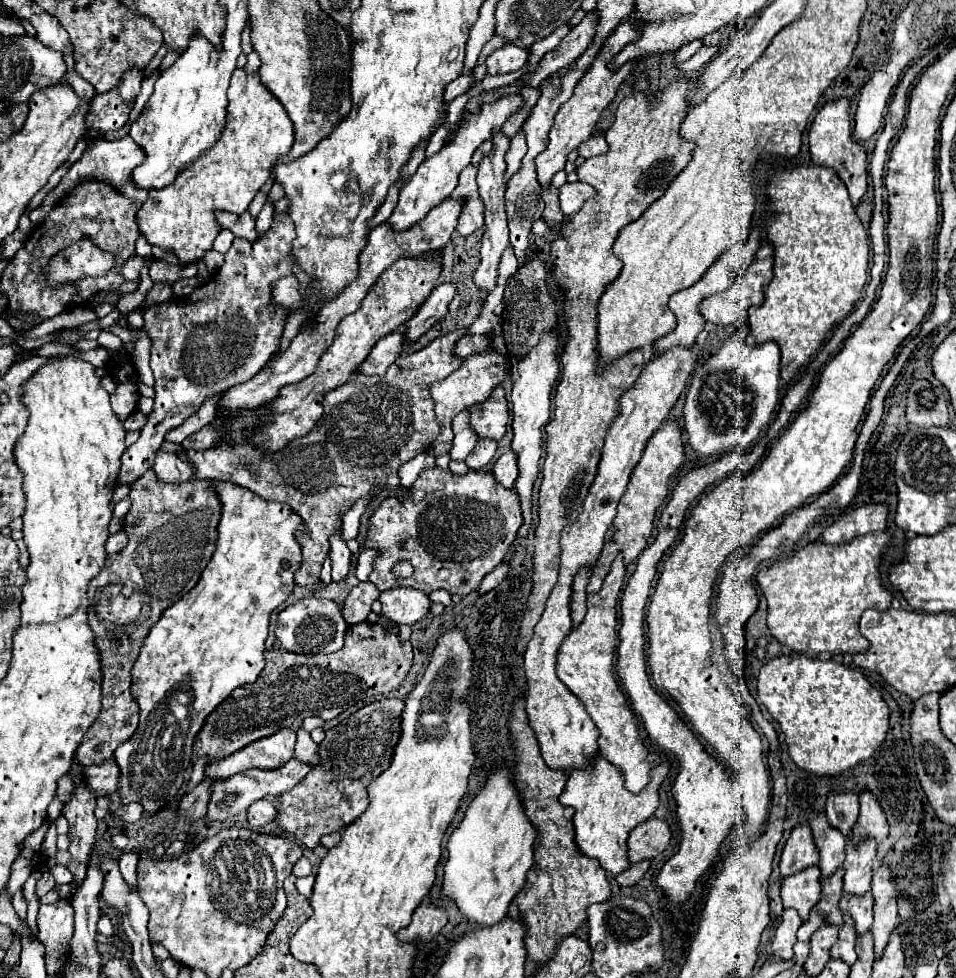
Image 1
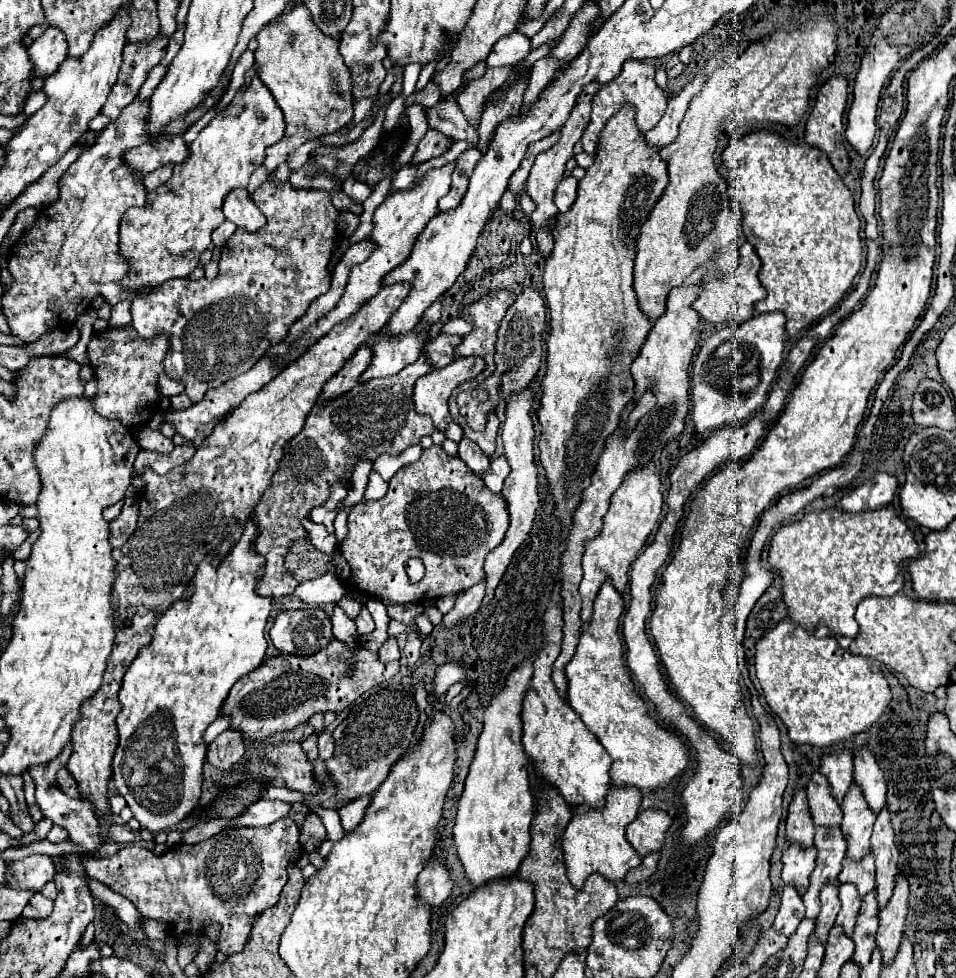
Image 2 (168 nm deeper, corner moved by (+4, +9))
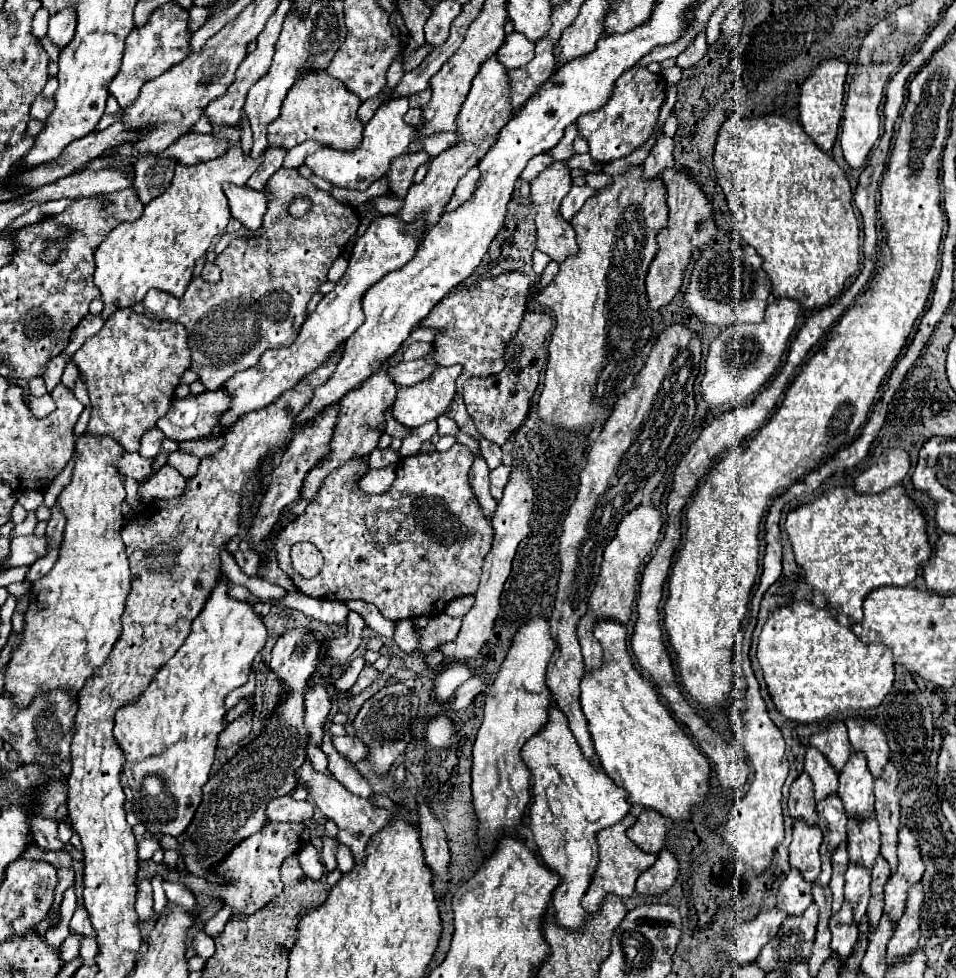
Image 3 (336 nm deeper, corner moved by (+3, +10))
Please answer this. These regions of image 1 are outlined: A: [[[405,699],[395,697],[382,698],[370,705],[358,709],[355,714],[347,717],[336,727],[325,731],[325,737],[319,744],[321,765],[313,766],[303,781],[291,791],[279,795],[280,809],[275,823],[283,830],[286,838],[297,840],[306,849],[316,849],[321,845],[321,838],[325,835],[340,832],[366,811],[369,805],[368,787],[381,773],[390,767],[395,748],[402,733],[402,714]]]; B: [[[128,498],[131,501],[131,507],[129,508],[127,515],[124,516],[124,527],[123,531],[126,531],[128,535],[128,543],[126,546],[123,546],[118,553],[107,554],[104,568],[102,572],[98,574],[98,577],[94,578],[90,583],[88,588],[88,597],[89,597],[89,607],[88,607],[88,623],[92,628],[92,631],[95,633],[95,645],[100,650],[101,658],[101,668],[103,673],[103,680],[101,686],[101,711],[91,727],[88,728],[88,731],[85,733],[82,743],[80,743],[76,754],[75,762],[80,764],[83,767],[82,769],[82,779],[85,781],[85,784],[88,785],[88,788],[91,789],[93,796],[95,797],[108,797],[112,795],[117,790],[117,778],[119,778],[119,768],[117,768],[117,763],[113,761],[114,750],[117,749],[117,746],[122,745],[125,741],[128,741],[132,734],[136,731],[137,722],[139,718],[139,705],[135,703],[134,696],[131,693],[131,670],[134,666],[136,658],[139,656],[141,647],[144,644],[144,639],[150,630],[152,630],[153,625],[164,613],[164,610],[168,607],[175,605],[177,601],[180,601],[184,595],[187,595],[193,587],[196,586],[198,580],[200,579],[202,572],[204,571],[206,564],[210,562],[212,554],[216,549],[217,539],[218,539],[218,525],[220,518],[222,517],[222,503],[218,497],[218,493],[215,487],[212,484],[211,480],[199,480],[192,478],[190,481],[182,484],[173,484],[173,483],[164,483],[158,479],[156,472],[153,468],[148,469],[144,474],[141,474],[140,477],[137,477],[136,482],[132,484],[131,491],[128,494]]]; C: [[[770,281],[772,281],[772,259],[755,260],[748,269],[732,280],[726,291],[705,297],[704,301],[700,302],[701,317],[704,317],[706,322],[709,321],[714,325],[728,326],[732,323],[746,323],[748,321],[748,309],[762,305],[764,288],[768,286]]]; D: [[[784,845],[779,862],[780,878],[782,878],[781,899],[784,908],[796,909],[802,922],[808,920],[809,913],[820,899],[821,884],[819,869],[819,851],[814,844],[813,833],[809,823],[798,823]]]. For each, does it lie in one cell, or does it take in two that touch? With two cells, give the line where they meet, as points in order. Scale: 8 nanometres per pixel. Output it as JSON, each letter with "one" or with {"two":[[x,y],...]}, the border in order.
{"A":"one","B":{"two":[[112,758],[108,758],[100,765],[83,767]]},"C":"one","D":{"two":[[818,864],[812,864],[782,878]]}}

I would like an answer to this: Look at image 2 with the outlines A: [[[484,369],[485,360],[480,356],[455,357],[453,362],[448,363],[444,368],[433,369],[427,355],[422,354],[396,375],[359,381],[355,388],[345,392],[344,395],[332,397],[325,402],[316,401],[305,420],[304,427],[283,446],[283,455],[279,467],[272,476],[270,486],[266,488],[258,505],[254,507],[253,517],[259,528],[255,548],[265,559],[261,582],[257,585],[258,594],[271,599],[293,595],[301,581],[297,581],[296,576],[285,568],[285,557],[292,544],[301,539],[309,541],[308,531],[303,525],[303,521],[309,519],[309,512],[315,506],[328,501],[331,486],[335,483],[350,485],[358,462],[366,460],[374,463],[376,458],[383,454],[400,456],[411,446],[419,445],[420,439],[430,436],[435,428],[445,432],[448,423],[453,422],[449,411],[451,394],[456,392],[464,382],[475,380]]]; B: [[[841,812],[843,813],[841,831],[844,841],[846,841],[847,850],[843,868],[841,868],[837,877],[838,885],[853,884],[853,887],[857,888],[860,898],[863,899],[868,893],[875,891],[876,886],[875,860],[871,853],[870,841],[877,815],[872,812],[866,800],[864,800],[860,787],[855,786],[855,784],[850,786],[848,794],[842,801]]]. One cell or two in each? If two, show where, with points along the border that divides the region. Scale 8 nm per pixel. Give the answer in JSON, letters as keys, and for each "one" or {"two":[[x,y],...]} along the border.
{"A":{"two":[[433,369],[413,384],[412,403],[417,411],[426,414],[432,420],[435,427]]},"B":{"two":[[870,853],[859,860],[846,857]]}}

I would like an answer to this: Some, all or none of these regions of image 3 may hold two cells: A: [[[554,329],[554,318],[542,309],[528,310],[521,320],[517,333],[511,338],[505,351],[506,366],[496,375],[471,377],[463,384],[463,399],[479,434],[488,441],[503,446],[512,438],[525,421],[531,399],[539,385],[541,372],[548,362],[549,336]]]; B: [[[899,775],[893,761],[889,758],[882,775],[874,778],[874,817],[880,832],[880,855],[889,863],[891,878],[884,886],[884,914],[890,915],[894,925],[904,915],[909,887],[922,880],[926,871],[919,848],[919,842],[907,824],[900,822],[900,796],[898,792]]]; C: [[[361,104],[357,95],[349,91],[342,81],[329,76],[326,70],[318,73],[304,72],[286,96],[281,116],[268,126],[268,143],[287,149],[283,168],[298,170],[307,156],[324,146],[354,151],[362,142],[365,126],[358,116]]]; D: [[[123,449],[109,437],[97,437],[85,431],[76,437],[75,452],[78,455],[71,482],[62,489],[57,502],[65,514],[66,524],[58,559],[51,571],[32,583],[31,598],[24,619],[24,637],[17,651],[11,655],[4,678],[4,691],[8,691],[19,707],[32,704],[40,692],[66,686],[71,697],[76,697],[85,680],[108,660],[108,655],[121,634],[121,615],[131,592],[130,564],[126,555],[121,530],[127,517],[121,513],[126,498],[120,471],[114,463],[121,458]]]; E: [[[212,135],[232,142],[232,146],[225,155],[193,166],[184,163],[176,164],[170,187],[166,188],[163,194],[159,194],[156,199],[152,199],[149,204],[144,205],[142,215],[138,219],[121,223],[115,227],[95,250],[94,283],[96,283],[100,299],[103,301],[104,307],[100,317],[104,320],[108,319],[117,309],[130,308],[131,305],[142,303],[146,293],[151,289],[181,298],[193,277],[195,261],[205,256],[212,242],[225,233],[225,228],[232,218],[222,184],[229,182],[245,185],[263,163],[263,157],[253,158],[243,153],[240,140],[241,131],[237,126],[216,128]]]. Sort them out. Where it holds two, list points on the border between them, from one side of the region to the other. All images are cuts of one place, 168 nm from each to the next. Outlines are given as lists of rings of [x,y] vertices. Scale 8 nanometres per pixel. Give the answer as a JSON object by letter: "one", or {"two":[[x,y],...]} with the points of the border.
{"A":"one","B":{"two":[[901,823],[897,828],[897,865],[893,872]]},"C":{"two":[[323,146],[316,140],[308,139],[299,142],[287,150]]},"D":"one","E":"one"}

